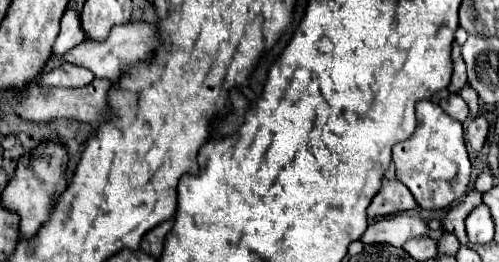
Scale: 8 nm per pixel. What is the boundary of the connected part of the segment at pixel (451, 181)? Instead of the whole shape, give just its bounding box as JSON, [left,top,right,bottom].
[393,100,471,210]

